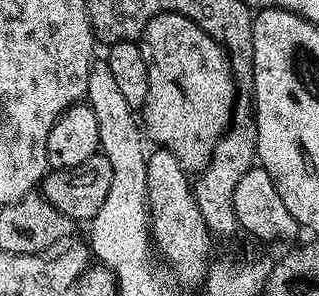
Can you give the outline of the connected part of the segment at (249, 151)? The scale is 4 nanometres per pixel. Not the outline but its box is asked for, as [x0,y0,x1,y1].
[193,103,257,237]

